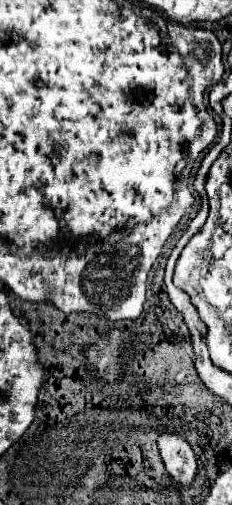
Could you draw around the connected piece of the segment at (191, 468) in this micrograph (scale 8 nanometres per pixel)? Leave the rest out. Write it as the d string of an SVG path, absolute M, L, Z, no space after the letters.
M165 432L159 436L159 452L169 476L183 486L191 486L197 474L197 458L191 446L181 436Z

